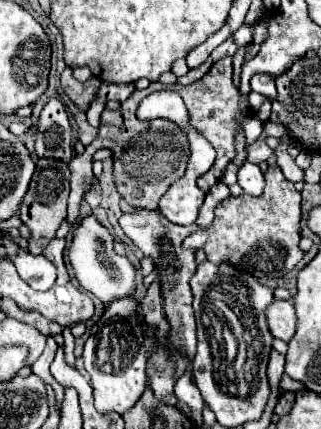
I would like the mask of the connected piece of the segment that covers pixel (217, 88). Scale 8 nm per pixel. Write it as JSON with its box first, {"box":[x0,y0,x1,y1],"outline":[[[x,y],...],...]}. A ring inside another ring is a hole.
{"box":[171,58,253,192],"outline":[[[223,58],[217,64],[211,66],[211,70],[197,82],[189,84],[189,86],[181,86],[181,84],[173,84],[171,90],[179,92],[187,110],[189,110],[189,118],[195,124],[195,128],[199,128],[199,132],[203,132],[203,136],[211,142],[211,146],[217,150],[217,160],[213,164],[213,168],[209,170],[209,174],[203,174],[197,178],[197,186],[203,192],[209,192],[209,188],[213,184],[219,182],[223,168],[237,156],[235,150],[235,134],[239,130],[239,120],[243,118],[243,114],[253,114],[247,94],[241,94],[239,88],[233,84],[233,62],[231,58]]]}

